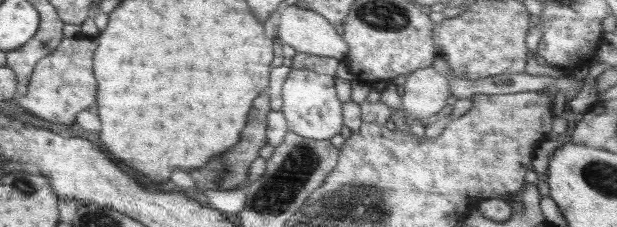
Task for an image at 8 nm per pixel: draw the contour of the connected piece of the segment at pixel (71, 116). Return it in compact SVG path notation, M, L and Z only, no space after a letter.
M80 35L62 40L51 55L47 55L37 63L26 95L16 99L17 102L24 109L48 121L64 125L77 121L78 113L90 109L96 103L98 89L96 89L96 74L93 71L93 57L99 45L97 38Z

